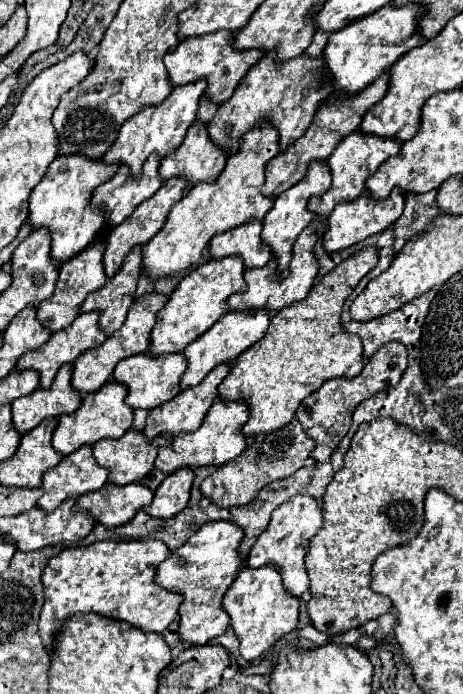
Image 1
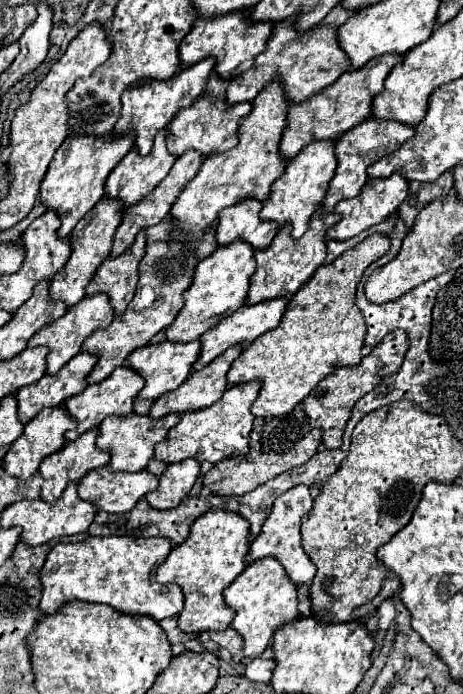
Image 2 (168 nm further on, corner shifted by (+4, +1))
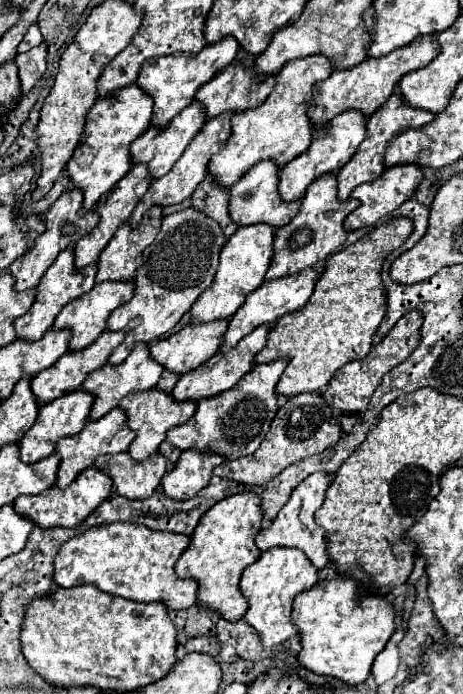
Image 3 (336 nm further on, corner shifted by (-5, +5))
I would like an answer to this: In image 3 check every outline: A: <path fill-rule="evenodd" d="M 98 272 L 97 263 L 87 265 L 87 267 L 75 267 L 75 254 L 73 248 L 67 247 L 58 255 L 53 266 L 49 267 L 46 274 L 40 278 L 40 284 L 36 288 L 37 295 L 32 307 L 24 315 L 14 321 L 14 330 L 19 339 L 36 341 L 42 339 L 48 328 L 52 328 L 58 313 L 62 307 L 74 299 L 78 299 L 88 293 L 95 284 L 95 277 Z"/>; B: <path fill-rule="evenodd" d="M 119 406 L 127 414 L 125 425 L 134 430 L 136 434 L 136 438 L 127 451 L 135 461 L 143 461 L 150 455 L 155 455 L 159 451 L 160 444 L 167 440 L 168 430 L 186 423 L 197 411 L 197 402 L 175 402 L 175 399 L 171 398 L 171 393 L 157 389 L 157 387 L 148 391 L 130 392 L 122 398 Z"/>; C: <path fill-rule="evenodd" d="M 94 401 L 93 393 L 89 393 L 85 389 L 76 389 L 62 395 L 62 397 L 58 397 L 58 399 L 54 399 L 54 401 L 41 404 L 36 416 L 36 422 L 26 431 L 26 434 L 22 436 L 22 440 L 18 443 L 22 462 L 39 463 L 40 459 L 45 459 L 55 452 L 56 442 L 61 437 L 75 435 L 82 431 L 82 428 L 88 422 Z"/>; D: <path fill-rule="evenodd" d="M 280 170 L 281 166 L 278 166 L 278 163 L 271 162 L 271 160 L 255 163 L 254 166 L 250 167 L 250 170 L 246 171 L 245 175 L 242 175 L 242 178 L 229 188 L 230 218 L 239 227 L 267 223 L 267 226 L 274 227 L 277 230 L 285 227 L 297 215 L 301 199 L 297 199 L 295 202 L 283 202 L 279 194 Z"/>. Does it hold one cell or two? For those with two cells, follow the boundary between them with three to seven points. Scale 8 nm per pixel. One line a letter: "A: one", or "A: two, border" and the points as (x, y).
A: one
B: one
C: one
D: one

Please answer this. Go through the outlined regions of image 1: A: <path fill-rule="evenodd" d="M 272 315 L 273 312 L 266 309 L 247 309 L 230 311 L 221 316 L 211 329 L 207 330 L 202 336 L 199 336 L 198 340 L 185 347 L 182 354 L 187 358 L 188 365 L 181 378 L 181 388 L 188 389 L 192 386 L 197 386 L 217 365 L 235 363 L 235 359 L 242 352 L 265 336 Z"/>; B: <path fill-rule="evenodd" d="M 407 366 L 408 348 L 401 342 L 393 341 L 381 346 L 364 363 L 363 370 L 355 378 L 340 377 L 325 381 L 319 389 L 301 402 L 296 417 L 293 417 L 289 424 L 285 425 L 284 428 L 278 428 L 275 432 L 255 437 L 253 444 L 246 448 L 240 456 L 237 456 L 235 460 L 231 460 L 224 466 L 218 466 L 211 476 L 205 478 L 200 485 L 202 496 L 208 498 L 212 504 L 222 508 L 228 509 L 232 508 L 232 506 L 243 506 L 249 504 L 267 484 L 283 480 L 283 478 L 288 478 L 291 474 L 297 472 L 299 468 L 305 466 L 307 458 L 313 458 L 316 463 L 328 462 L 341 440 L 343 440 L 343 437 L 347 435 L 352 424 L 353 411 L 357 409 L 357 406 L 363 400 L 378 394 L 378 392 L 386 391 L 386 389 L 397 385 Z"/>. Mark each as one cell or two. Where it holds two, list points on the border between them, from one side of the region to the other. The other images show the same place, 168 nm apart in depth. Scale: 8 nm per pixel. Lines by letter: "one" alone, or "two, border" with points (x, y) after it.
A: one
B: two, border (296, 416), (296, 420), (302, 429), (315, 443), (310, 456)

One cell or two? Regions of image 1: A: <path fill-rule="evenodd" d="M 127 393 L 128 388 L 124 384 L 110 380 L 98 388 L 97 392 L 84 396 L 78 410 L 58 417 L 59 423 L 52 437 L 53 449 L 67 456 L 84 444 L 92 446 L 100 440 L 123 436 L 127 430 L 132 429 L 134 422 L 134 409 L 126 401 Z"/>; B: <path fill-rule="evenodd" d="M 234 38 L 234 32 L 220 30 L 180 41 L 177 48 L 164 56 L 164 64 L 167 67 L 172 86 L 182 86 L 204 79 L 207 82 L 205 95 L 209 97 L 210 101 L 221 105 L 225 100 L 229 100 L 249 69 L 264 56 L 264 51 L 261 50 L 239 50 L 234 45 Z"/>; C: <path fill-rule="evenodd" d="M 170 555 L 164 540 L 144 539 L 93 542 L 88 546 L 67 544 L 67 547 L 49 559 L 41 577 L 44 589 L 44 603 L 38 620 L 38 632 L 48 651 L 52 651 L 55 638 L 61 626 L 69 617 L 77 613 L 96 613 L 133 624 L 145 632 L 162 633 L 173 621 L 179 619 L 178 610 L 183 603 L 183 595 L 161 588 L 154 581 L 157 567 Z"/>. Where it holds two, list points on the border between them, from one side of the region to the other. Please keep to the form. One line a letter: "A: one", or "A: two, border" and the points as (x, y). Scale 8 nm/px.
A: one
B: one
C: one

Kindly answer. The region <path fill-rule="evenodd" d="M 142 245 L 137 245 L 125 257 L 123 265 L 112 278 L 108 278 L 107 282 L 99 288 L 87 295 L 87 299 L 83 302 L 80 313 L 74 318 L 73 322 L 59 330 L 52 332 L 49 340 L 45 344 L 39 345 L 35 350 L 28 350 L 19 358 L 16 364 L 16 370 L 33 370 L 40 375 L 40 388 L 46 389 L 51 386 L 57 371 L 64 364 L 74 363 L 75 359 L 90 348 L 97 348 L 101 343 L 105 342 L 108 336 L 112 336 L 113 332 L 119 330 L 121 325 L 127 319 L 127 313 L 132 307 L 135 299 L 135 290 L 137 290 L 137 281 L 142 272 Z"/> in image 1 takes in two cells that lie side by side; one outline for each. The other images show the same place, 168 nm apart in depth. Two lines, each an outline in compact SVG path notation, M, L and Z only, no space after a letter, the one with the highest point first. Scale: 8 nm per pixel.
M137 245L125 257L117 273L108 278L102 288L89 293L80 308L80 313L101 311L99 327L107 336L112 336L127 319L143 270L142 261L142 245Z
M101 311L79 313L69 326L66 326L63 330L52 332L49 340L47 340L45 344L39 345L39 348L35 350L25 352L25 354L19 358L16 364L16 370L30 369L37 371L40 375L40 388L49 388L51 383L53 383L57 371L59 371L64 364L74 363L80 354L83 354L86 350L90 350L90 348L97 348L97 346L105 342L108 336L105 335L104 330L101 330L101 327L99 327L100 316Z

